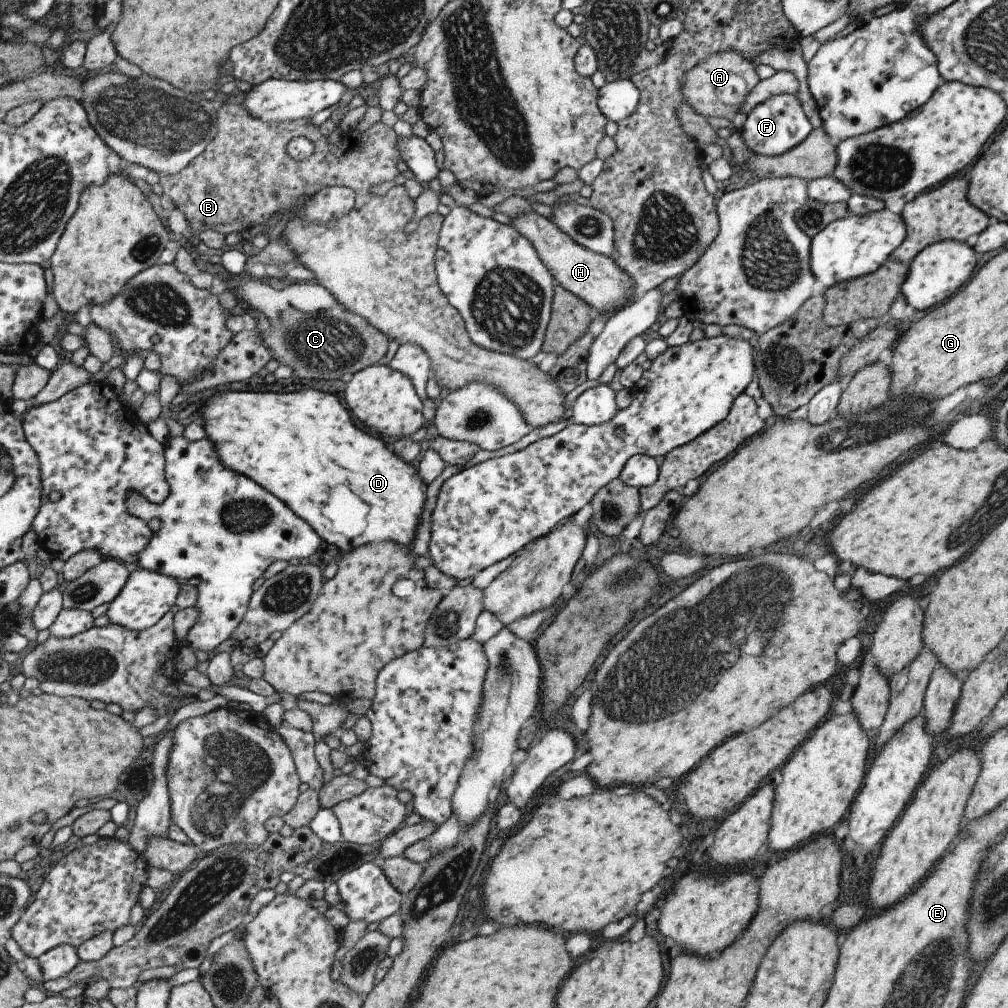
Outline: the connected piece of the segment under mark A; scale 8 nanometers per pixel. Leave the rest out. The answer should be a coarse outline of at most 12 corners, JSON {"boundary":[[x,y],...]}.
{"boundary":[[708,54],[682,74],[682,102],[729,118],[759,81],[748,56]]}

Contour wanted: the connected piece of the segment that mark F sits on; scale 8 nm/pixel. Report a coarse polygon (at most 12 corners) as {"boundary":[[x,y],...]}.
{"boundary":[[797,97],[757,103],[737,132],[751,153],[773,156],[811,131]]}

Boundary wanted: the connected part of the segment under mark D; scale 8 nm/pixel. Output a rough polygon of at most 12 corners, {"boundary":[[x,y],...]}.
{"boundary":[[215,391],[224,467],[341,553],[411,548],[426,486],[333,394]]}

